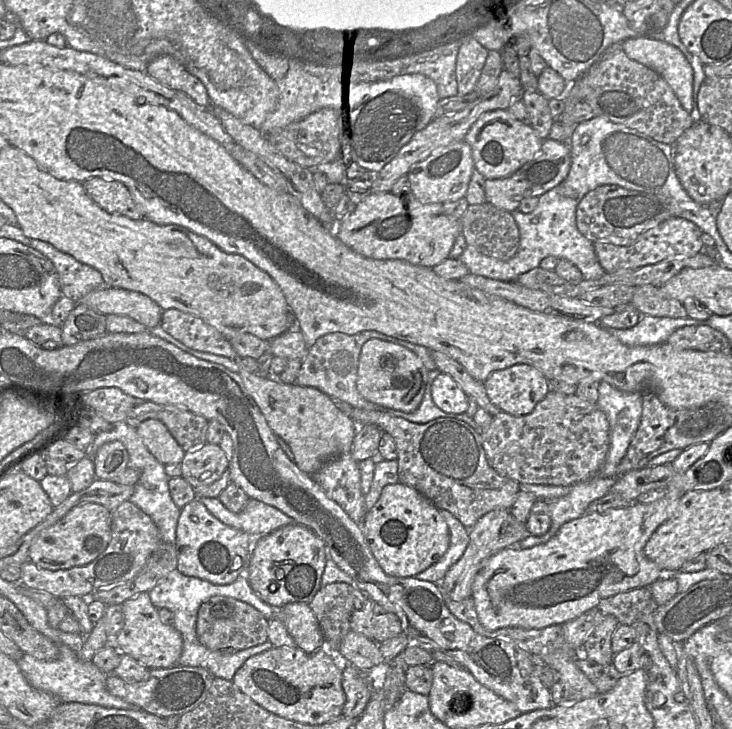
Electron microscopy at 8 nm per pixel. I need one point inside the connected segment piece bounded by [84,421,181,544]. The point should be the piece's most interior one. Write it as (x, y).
(151, 494)

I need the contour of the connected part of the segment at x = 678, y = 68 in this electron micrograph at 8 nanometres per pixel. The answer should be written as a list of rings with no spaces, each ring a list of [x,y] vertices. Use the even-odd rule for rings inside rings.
[[[639,36],[625,40],[622,49],[630,59],[660,74],[671,86],[682,107],[689,113],[692,111],[694,72],[691,64],[678,48],[652,37]]]

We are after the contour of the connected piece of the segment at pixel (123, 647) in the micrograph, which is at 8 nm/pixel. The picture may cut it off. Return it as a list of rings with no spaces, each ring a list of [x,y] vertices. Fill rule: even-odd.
[[[147,592],[125,600],[119,608],[124,615],[124,626],[113,639],[113,645],[121,654],[133,657],[150,670],[177,665],[183,648],[181,634],[173,625],[163,623]]]

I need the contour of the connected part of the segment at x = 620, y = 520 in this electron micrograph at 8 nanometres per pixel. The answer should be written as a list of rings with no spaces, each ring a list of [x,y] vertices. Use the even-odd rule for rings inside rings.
[[[668,486],[664,497],[655,502],[641,504],[636,501],[601,513],[585,513],[562,525],[544,544],[529,549],[520,549],[519,544],[514,544],[497,552],[485,561],[473,582],[472,598],[481,624],[489,631],[507,627],[543,629],[562,625],[596,607],[602,599],[649,587],[666,573],[644,555],[643,549],[655,530],[672,515],[683,495],[679,489]]]

